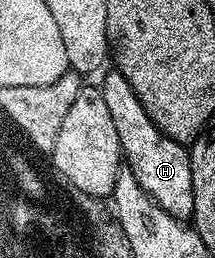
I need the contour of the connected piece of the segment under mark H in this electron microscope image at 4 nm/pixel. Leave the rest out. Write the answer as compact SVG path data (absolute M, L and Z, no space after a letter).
M111 72L100 89L104 96L104 104L108 104L108 113L112 116L112 124L116 128L116 136L120 140L122 157L125 165L136 176L140 188L148 192L148 196L164 212L173 218L189 219L194 213L192 204L192 168L190 167L190 151L183 143L172 140L144 112L144 104L132 92L128 80L117 72Z

